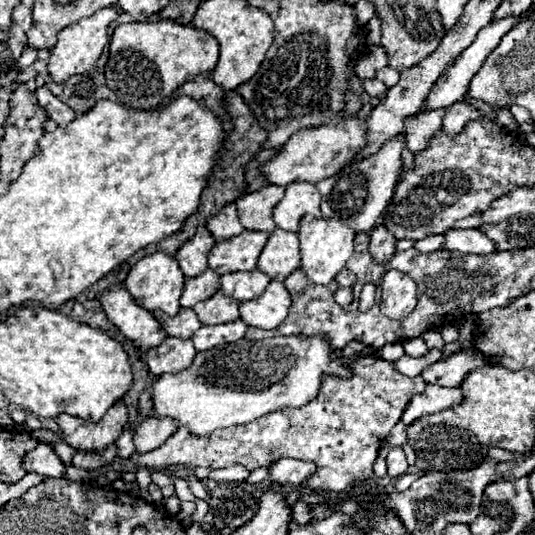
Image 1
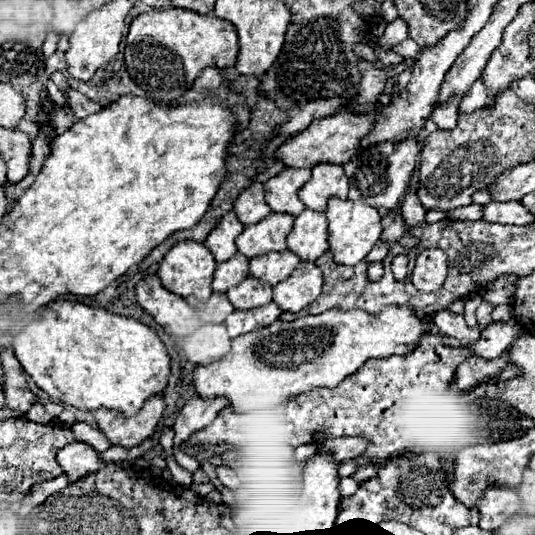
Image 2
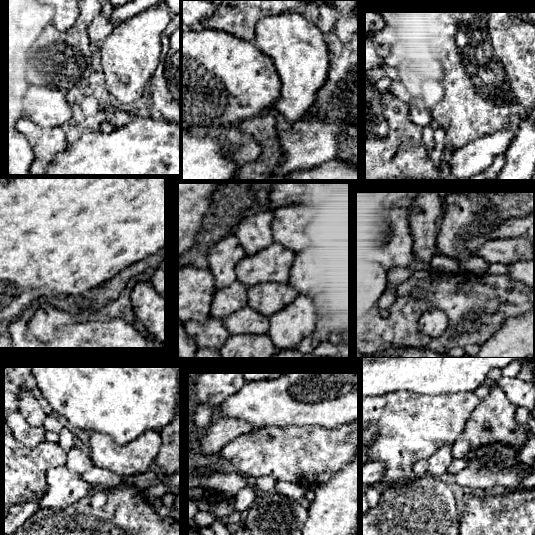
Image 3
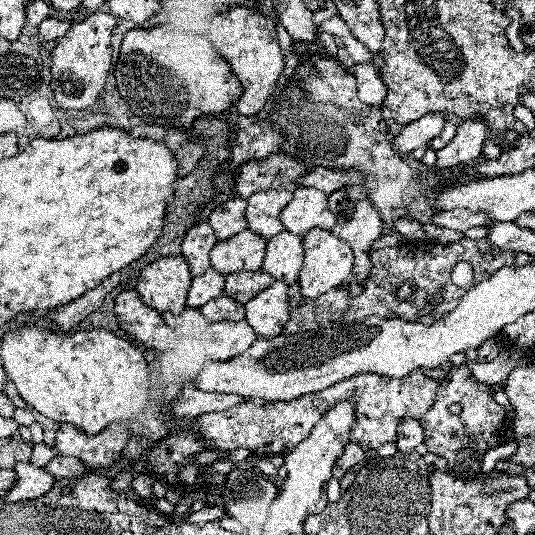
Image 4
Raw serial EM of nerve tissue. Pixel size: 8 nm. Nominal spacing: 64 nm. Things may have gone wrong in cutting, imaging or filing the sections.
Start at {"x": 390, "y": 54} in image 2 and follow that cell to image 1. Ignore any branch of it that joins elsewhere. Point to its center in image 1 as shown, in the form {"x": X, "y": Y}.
{"x": 374, "y": 88}

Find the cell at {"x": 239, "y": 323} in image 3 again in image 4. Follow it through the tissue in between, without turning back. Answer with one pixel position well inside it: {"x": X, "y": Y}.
{"x": 224, "y": 308}

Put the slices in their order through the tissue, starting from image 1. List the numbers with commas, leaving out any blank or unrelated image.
1, 2, 3, 4

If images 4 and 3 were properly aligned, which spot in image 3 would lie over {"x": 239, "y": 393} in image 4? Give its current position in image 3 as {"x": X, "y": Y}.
{"x": 275, "y": 418}

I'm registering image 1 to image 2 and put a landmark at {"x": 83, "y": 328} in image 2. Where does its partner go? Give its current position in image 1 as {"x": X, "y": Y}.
{"x": 48, "y": 336}

